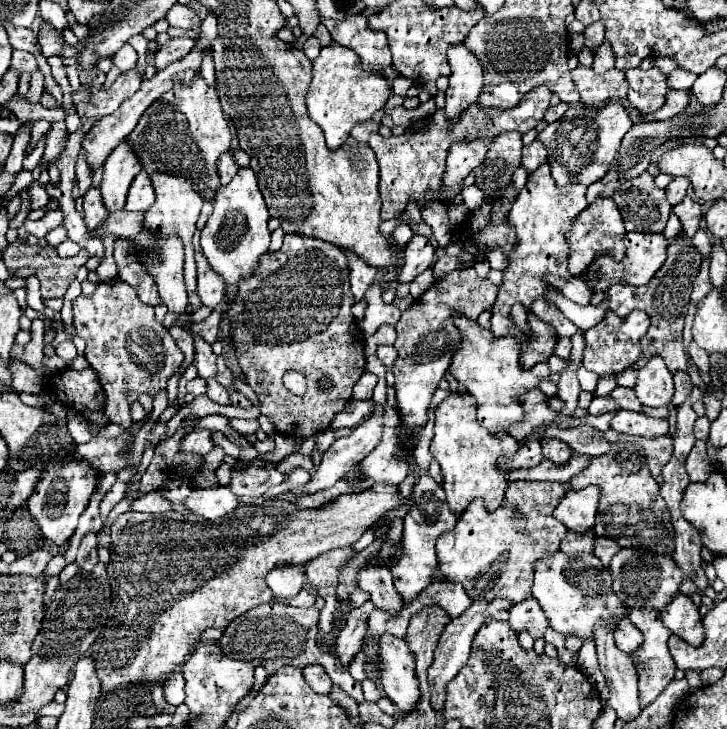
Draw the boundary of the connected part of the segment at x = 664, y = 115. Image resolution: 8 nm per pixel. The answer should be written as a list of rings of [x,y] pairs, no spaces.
[[[668,91],[666,101],[662,105],[662,109],[650,113],[650,115],[640,115],[644,121],[652,121],[652,119],[670,119],[674,115],[678,115],[684,109],[684,103],[690,99],[688,91]]]

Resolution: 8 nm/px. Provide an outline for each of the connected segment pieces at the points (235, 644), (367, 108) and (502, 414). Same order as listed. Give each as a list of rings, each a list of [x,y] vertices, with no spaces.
[[[264,603],[262,607],[254,607],[246,611],[246,615],[240,615],[234,619],[224,635],[218,639],[222,645],[224,655],[230,655],[232,659],[240,661],[252,661],[252,665],[262,665],[268,675],[272,675],[278,667],[284,665],[296,665],[304,669],[306,665],[322,665],[326,673],[332,677],[332,683],[338,685],[342,691],[346,691],[358,705],[362,703],[362,687],[352,679],[348,671],[336,671],[334,657],[328,653],[322,653],[316,645],[318,637],[318,609],[298,609],[298,607],[286,607],[280,603]]]
[[[342,45],[322,47],[320,55],[312,63],[312,81],[306,93],[308,115],[326,137],[328,149],[338,149],[348,137],[356,123],[370,119],[376,111],[384,109],[392,97],[392,89],[386,83],[382,71],[362,69],[360,57],[352,49]]]
[[[452,311],[452,321],[460,331],[460,343],[452,355],[450,373],[476,399],[480,425],[490,431],[508,431],[512,423],[522,419],[522,407],[518,403],[518,397],[534,389],[540,379],[550,375],[548,363],[538,363],[530,371],[522,371],[518,363],[520,343],[516,337],[496,337],[492,331],[482,329],[474,319],[468,319],[460,311]]]

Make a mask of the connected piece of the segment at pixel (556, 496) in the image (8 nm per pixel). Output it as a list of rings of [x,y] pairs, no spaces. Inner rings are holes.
[[[512,481],[504,501],[492,513],[486,511],[482,499],[474,499],[458,517],[456,527],[436,543],[438,564],[448,583],[462,583],[472,599],[504,597],[518,603],[528,597],[538,555],[558,551],[562,537],[568,533],[552,515],[564,493],[560,483]]]

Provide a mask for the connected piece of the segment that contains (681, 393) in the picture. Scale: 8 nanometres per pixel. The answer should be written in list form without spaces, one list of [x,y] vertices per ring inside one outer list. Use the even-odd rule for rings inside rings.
[[[674,373],[674,385],[676,385],[676,393],[672,397],[672,405],[680,407],[686,401],[686,397],[690,395],[690,391],[694,389],[694,385],[692,385],[688,373]]]

